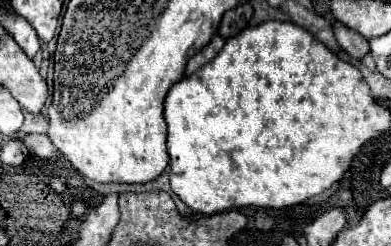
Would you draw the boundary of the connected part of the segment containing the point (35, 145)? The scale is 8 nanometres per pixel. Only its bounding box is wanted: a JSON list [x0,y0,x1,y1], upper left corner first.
[23,133,57,159]

